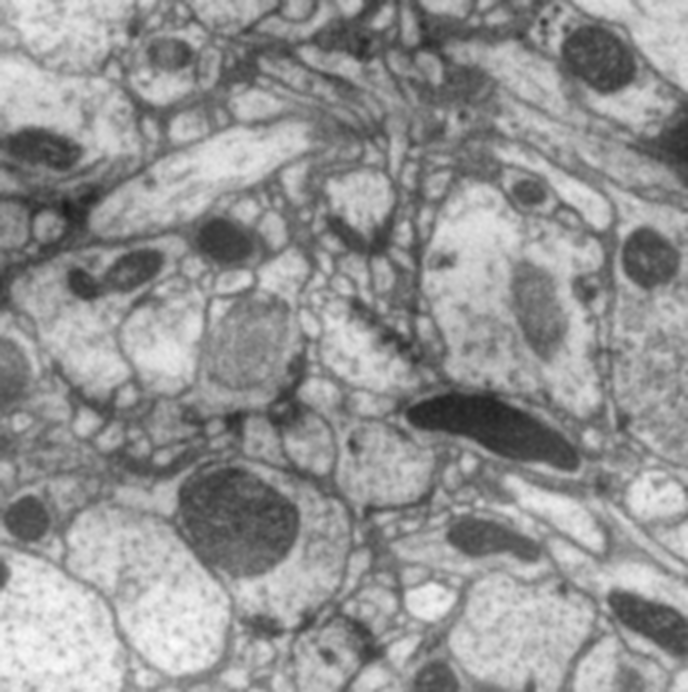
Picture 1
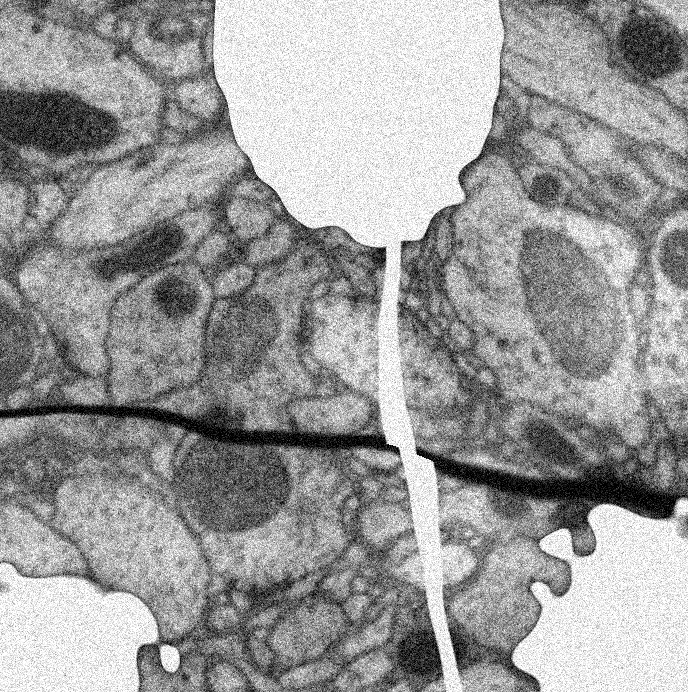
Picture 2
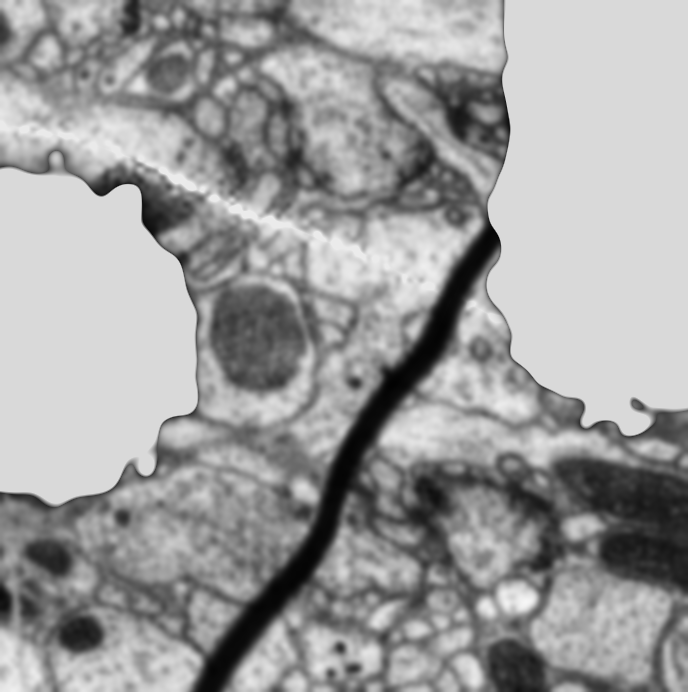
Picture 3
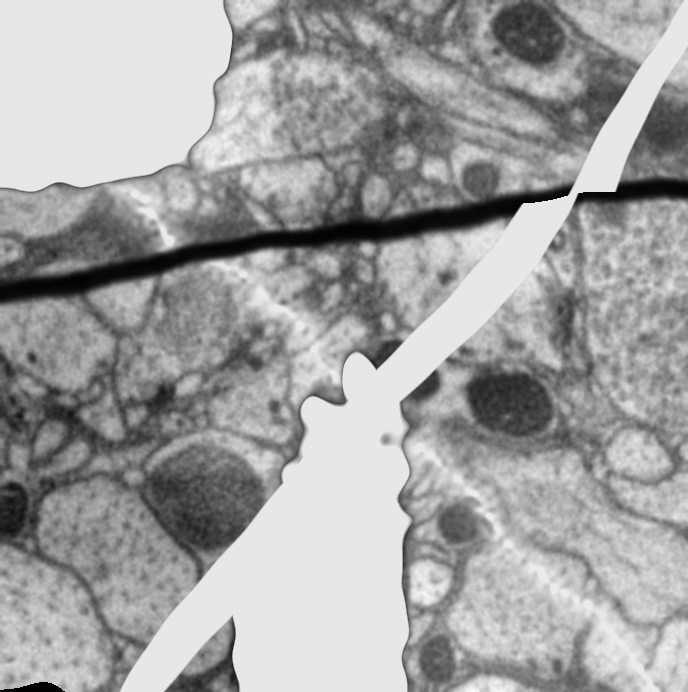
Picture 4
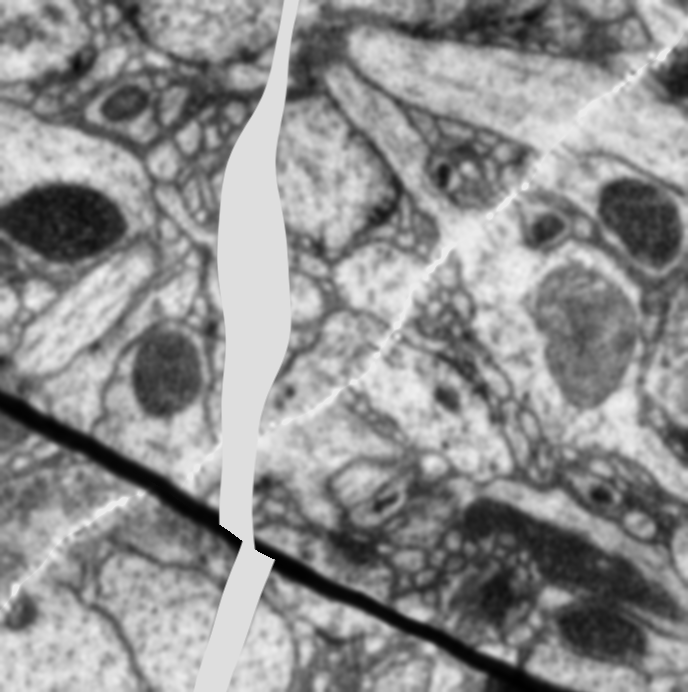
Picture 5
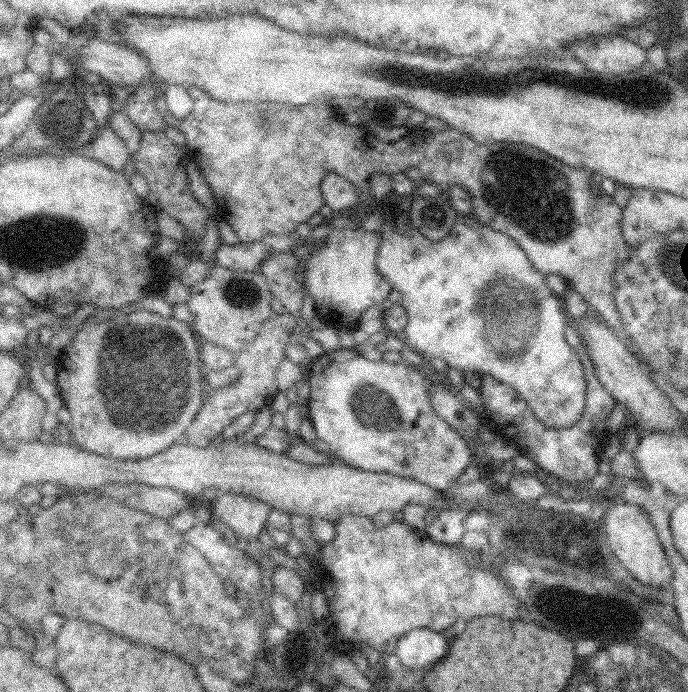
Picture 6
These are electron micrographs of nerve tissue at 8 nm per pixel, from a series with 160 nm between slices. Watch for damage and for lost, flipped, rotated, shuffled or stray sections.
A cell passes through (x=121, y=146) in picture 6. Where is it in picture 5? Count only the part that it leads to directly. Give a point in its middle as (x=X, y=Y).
(x=165, y=163)

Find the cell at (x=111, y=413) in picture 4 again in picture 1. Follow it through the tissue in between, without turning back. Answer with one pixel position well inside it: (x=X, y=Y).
(x=89, y=421)

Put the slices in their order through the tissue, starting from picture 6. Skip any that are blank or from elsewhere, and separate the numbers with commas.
6, 3, 5, 2, 1, 4

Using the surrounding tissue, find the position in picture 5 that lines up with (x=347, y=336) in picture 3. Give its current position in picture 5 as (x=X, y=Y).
(x=303, y=378)

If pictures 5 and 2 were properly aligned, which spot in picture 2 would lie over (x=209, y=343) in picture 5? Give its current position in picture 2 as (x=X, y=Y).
(x=230, y=278)

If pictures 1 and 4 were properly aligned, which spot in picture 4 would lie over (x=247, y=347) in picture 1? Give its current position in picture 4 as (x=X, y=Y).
(x=208, y=314)

